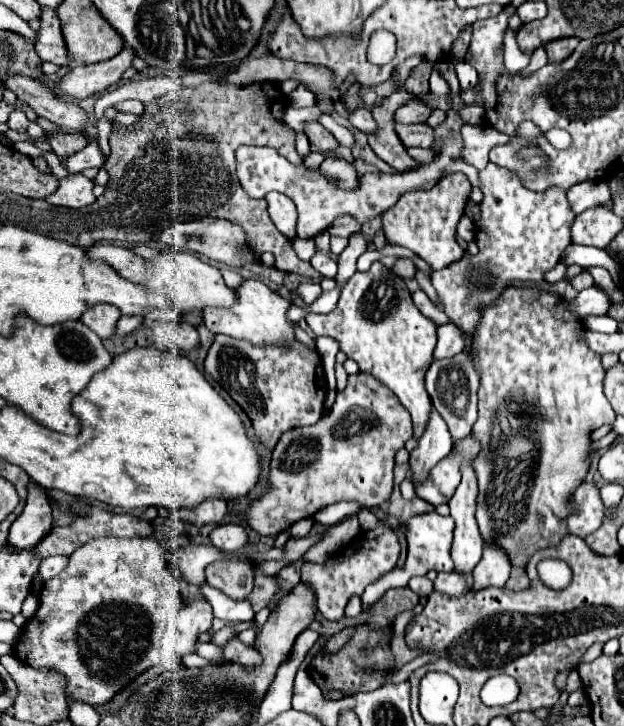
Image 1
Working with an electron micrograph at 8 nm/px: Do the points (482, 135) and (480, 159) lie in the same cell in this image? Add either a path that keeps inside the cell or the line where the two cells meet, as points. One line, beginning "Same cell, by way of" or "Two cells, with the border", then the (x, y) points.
Same cell, by way of (484, 147)

